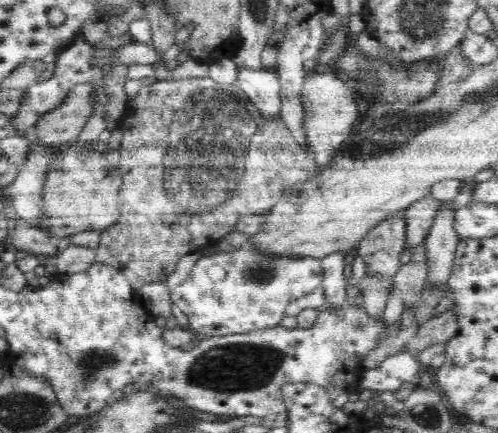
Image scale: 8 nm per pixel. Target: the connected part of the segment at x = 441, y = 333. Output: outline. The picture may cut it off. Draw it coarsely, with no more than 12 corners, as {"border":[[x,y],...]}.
{"border":[[453,310],[417,329],[403,352],[418,354],[459,332]]}

